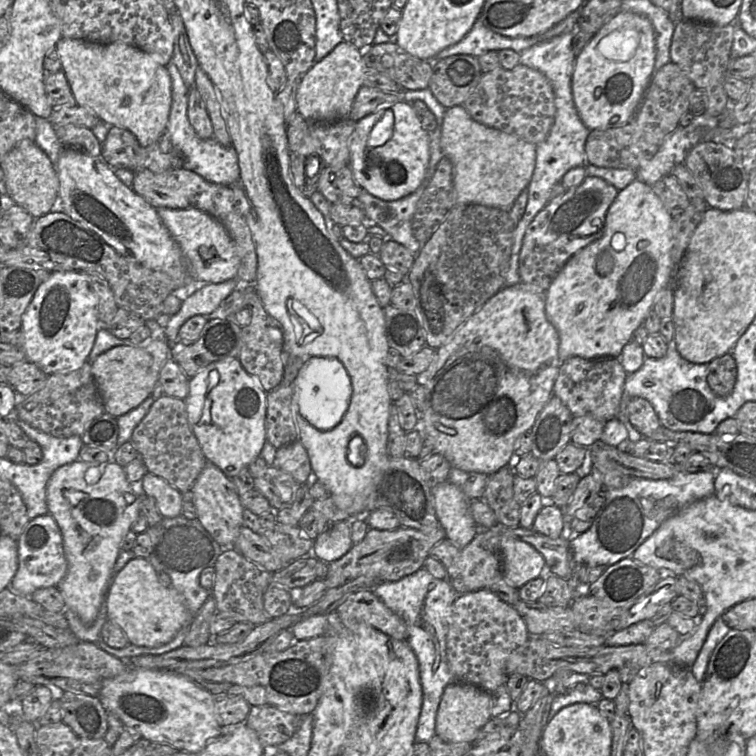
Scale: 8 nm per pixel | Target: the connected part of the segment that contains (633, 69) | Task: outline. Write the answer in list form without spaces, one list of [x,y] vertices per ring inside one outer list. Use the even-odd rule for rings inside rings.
[[[617,12],[592,36],[575,59],[572,96],[583,124],[589,130],[595,130],[630,122],[655,72],[655,58],[655,32],[650,20],[633,12]]]

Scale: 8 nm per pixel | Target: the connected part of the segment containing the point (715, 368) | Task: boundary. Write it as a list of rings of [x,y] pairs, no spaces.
[[[732,353],[712,360],[708,367],[707,381],[712,391],[722,397],[730,395],[737,380],[737,364]]]

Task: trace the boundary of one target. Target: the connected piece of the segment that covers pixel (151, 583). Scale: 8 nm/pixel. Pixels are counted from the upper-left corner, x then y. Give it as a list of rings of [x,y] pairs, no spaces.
[[[135,557],[131,559],[113,578],[111,581],[111,584],[109,586],[109,589],[106,594],[106,605],[107,605],[107,619],[117,626],[119,626],[123,632],[125,633],[128,641],[130,644],[136,645],[136,646],[145,646],[145,647],[159,647],[163,644],[168,643],[171,641],[176,634],[186,626],[190,626],[190,623],[192,621],[191,615],[185,605],[185,602],[182,598],[182,596],[172,587],[165,587],[160,582],[155,568],[151,565],[151,563],[146,558],[140,558]]]

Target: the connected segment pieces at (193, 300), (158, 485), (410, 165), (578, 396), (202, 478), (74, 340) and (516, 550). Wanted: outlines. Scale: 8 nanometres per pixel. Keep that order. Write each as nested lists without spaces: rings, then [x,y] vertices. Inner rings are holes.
[[[235,277],[218,284],[206,284],[187,297],[182,302],[180,310],[170,317],[167,326],[163,329],[163,336],[169,346],[179,340],[179,329],[190,317],[211,314],[240,285],[240,282],[243,281]]]
[[[146,472],[141,479],[144,493],[154,499],[155,505],[164,518],[173,518],[181,515],[181,493],[161,477]]]
[[[403,99],[381,105],[375,112],[356,122],[350,139],[350,161],[353,177],[371,195],[385,200],[401,199],[414,192],[423,181],[430,158],[430,137],[411,103]]]
[[[573,356],[561,363],[554,382],[553,395],[567,406],[574,417],[591,415],[608,422],[617,419],[627,374],[619,357],[584,359]]]
[[[206,461],[191,491],[197,519],[201,525],[222,548],[232,547],[243,526],[242,514],[244,510],[232,480],[215,464]]]
[[[51,272],[37,289],[22,316],[26,360],[36,364],[47,375],[79,369],[86,362],[94,345],[100,328],[97,296],[84,273]]]
[[[501,535],[500,544],[503,576],[510,585],[519,589],[545,574],[545,560],[533,546],[510,535]]]

